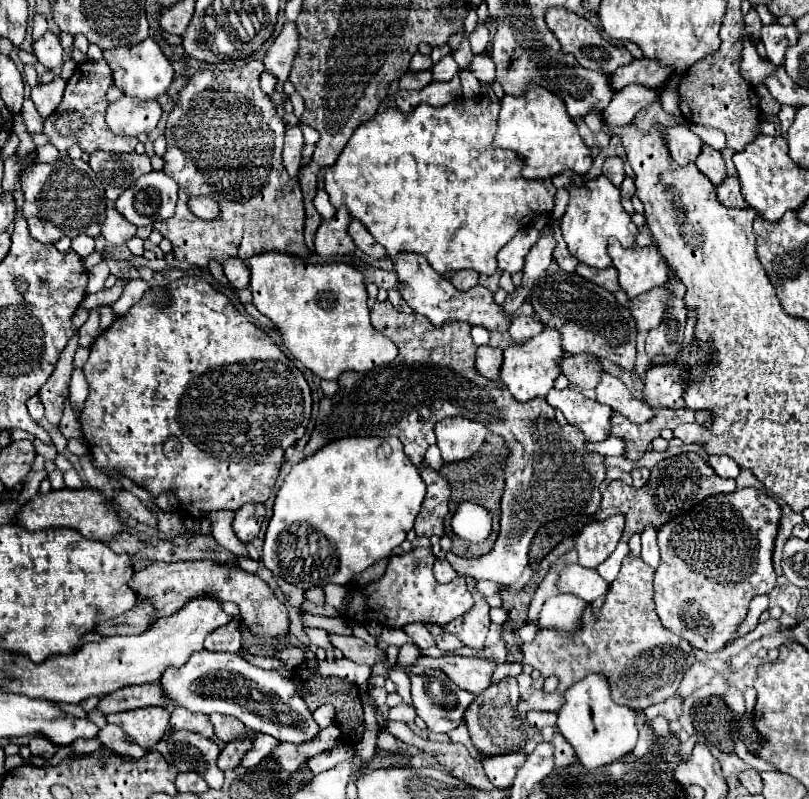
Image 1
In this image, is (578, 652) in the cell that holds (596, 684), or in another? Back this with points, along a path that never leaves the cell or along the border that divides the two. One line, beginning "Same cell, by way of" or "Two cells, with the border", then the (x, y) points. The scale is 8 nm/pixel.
Two cells, with the border (567, 689), (592, 673), (601, 673), (608, 678), (612, 699), (617, 703)

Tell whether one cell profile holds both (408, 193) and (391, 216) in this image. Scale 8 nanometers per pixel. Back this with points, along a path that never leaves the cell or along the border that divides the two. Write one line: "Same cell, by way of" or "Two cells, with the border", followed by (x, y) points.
Same cell, by way of (402, 204)

